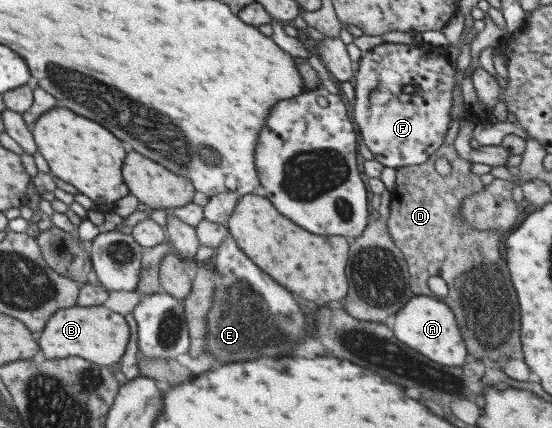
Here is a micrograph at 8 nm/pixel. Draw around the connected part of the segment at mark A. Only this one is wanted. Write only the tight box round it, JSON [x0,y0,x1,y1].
[392,295,467,365]

